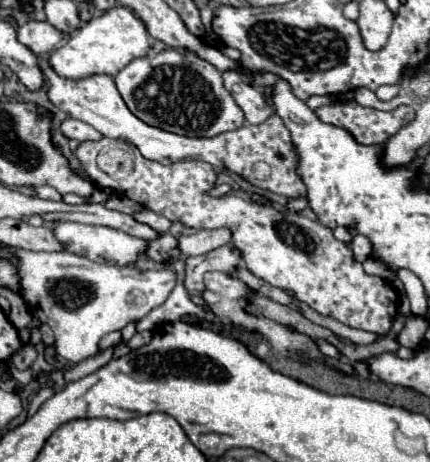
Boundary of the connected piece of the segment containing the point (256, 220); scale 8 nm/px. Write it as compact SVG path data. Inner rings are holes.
M102 137L100 141L82 141L74 149L74 155L76 155L76 159L82 165L84 177L94 187L110 189L112 193L116 193L120 197L128 197L128 199L140 203L142 207L152 209L158 215L164 215L168 221L172 221L172 223L180 221L184 227L190 227L190 229L220 229L220 227L230 229L230 233L232 233L232 247L236 251L240 251L240 257L244 259L246 267L256 277L268 281L274 287L290 291L298 301L308 303L320 315L334 317L336 321L340 321L340 323L344 323L348 327L364 329L364 331L376 333L378 337L388 333L388 329L392 327L392 319L394 319L394 315L398 311L398 295L396 295L396 291L390 285L386 285L380 277L368 275L362 269L362 265L358 261L354 261L350 245L338 241L328 227L320 225L320 221L312 221L312 219L308 219L308 217L304 217L300 213L290 213L290 211L282 213L282 211L276 211L274 207L260 205L260 203L254 203L254 201L246 201L246 199L236 197L236 195L224 195L224 197L208 195L210 189L214 187L218 175L216 175L214 167L210 163L206 163L206 161L176 161L176 163L170 163L170 165L162 165L158 161L144 159L134 145L124 140L110 139L110 137ZM122 149L132 149L134 152L133 171L130 174L119 174L122 173L122 170L129 170L129 167L132 166L126 154L117 152L122 151Z

